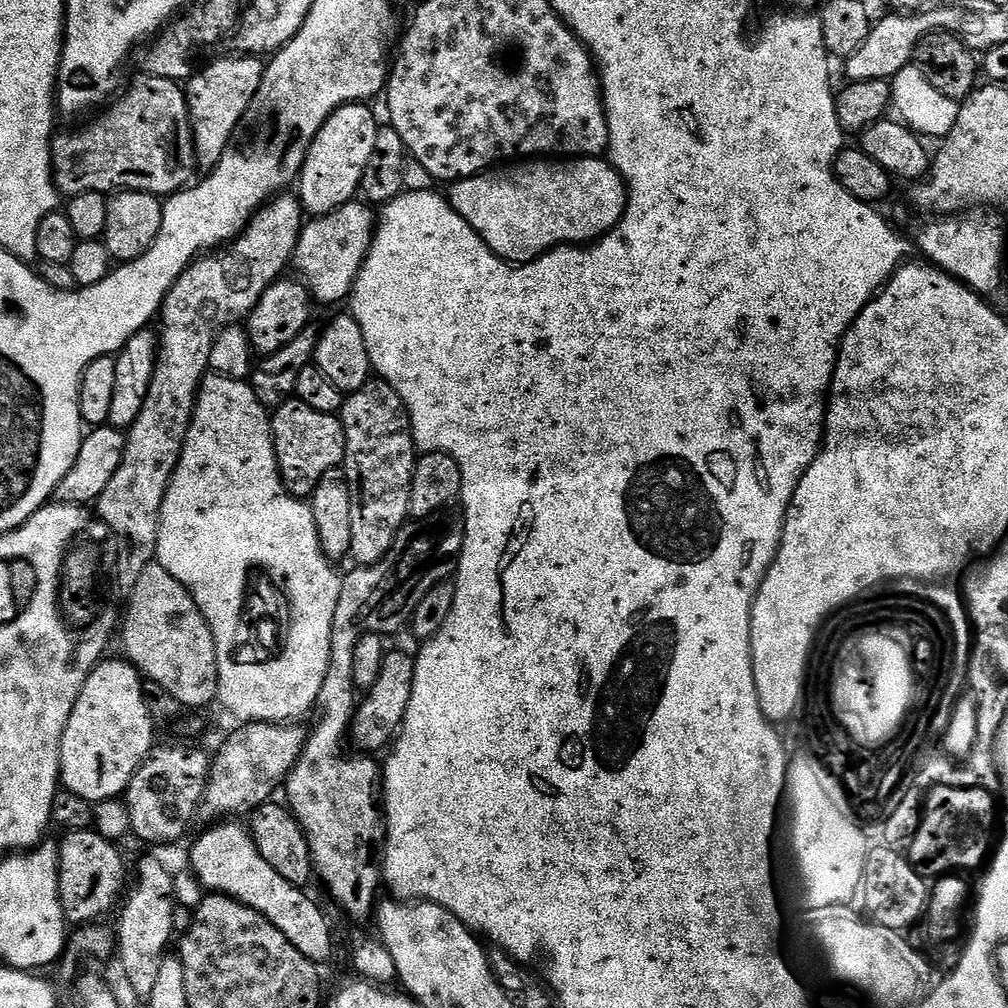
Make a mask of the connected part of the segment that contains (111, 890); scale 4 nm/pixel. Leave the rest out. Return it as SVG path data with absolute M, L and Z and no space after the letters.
M94 830L64 832L60 849L60 901L65 921L72 926L88 926L112 907L117 907L124 888L124 860L113 841L102 838Z

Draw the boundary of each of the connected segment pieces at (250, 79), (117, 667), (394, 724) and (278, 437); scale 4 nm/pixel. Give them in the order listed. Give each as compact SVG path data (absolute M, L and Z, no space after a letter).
M247 54L231 55L224 56L221 60L214 61L213 64L206 65L204 69L201 67L186 84L188 116L192 120L192 141L196 147L196 162L204 170L215 168L216 163L224 157L224 152L231 145L240 127L240 120L246 114L250 102L260 89L260 83L264 80L266 64L261 57Z
M101 659L100 663L86 678L86 686L82 686L82 694L78 694L78 702L74 702L74 710L70 714L70 722L66 722L66 730L60 743L60 778L67 791L78 794L78 798L97 800L114 800L123 797L128 790L128 783L134 774L144 765L144 760L154 747L152 727L154 721L146 708L144 699L144 683L136 667L127 659Z
M385 651L382 662L382 674L378 674L378 682L367 689L368 696L359 701L356 712L352 715L352 724L348 728L348 736L353 749L364 754L383 753L395 741L406 718L406 706L410 706L410 694L414 690L414 670L416 662L413 653Z
M293 398L275 409L270 419L276 461L285 490L292 496L311 497L322 479L322 474L343 465L344 427L339 415L318 414L318 410L306 406L306 402Z

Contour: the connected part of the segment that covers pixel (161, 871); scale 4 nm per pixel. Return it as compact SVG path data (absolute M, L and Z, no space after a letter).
M144 856L140 860L140 865L136 868L136 885L123 897L122 907L119 909L120 912L120 921L117 924L114 924L114 944L118 949L118 956L120 952L120 968L124 971L124 976L128 979L128 984L132 987L132 992L136 996L140 996L140 998L146 998L149 994L154 991L154 981L158 979L158 970L162 967L162 962L164 961L164 957L169 955L170 948L168 948L168 943L172 940L172 931L176 928L176 904L172 901L172 876L168 873L168 868L163 864L162 861L159 860L156 856Z

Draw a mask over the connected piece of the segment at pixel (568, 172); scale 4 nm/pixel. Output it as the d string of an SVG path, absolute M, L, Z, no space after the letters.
M586 156L583 158L528 158L523 162L508 162L503 166L493 167L491 170L478 175L471 176L465 180L455 181L451 185L452 188L446 192L446 199L451 204L452 209L456 211L462 218L466 218L466 222L475 232L482 238L482 242L486 242L488 249L501 260L507 260L510 264L517 266L528 264L531 260L536 260L539 256L543 256L545 252L550 252L554 248L561 246L587 246L606 235L612 228L616 227L616 223L624 216L624 208L628 205L628 190L624 186L624 179L618 174L618 170L614 165L604 158L594 156Z

